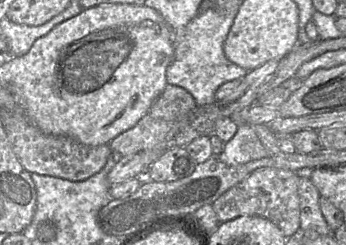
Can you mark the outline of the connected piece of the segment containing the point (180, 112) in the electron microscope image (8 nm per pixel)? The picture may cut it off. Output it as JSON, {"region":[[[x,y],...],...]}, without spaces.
{"region":[[[167,83],[164,91],[150,107],[148,114],[156,119],[174,121],[185,117],[196,106],[195,99],[186,89]]]}

